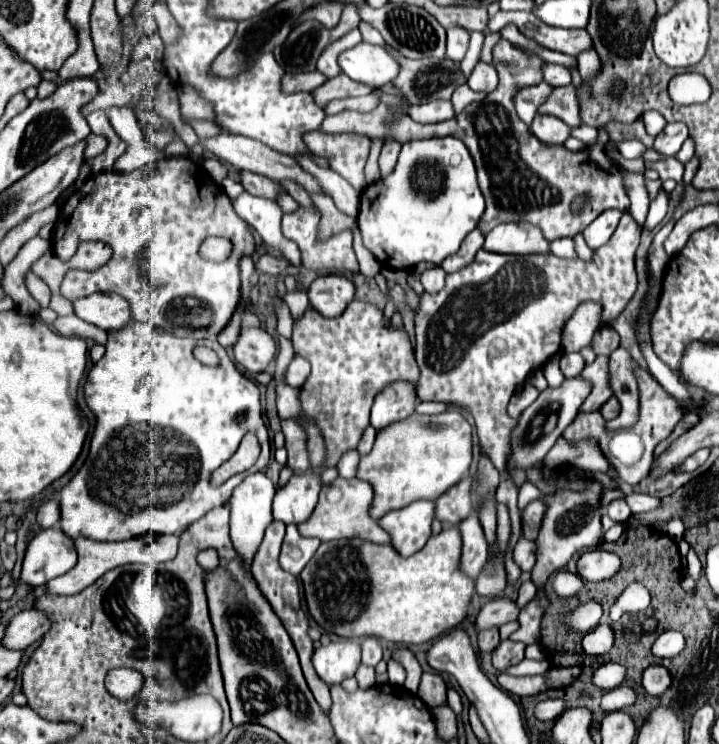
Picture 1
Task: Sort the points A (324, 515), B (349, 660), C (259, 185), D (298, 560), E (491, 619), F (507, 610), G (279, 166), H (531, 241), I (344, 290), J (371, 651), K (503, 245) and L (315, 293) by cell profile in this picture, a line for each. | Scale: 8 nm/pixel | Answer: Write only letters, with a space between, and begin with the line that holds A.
A
B
C
D
E F
G
H K
I L
J

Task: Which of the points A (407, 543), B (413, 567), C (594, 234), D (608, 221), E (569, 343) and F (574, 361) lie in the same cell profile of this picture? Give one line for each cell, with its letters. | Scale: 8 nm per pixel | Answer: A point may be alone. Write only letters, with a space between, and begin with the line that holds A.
A
B
C D
E
F

